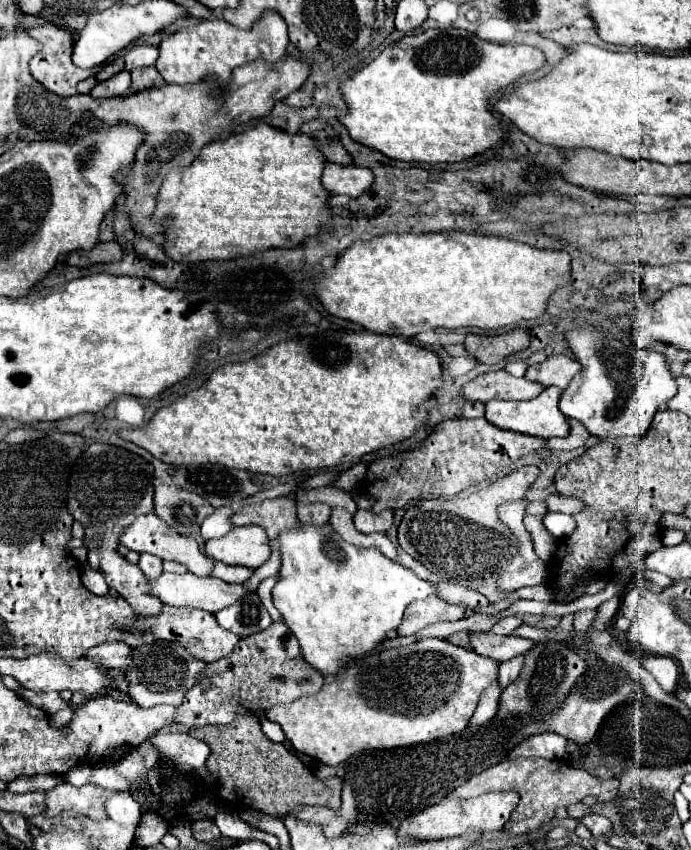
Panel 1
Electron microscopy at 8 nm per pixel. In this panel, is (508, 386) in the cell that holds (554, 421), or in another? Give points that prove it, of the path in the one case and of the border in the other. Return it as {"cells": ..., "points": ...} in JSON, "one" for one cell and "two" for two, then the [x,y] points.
{"cells":"two","points":[[486,404],[489,401],[495,399],[515,401],[531,400],[537,397],[537,395],[540,395],[541,391],[543,391],[545,387]]}

